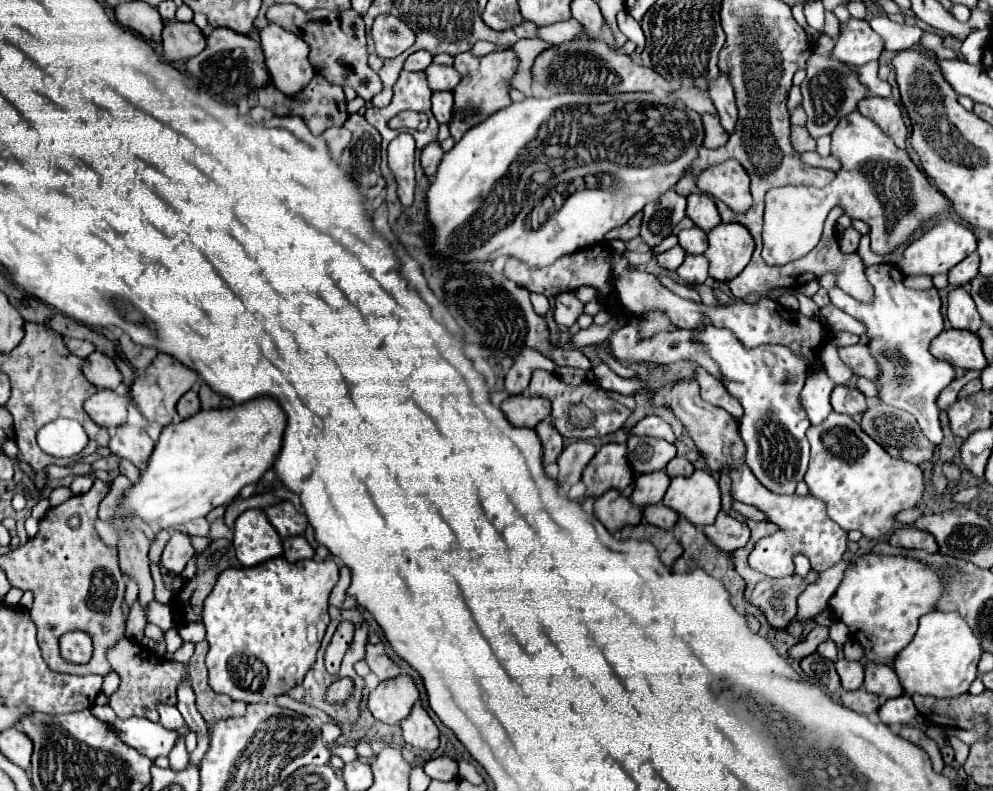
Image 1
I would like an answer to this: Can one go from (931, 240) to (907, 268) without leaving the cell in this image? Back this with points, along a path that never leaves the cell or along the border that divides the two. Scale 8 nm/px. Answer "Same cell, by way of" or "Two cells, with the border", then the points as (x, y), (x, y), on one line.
Same cell, by way of (919, 262)

